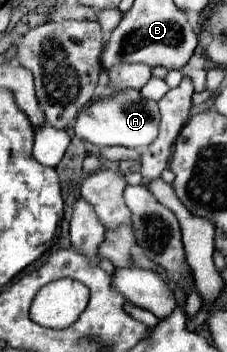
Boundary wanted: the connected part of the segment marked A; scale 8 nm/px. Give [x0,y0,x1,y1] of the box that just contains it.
[73,90,159,148]

